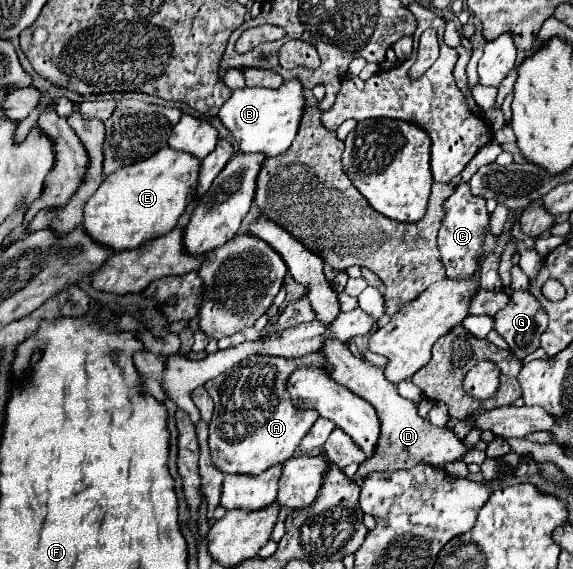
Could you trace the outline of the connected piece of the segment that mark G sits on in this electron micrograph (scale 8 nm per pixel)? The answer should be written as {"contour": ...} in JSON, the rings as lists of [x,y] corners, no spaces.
{"contour":[[[529,291],[511,293],[509,305],[493,319],[493,329],[507,341],[509,351],[519,361],[539,349],[539,337],[547,329],[547,313]]]}

